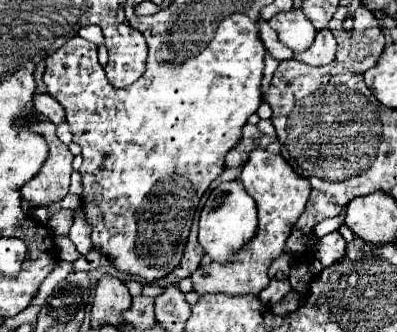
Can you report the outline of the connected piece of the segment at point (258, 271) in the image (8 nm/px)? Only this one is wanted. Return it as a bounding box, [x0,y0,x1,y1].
[191,150,311,296]

